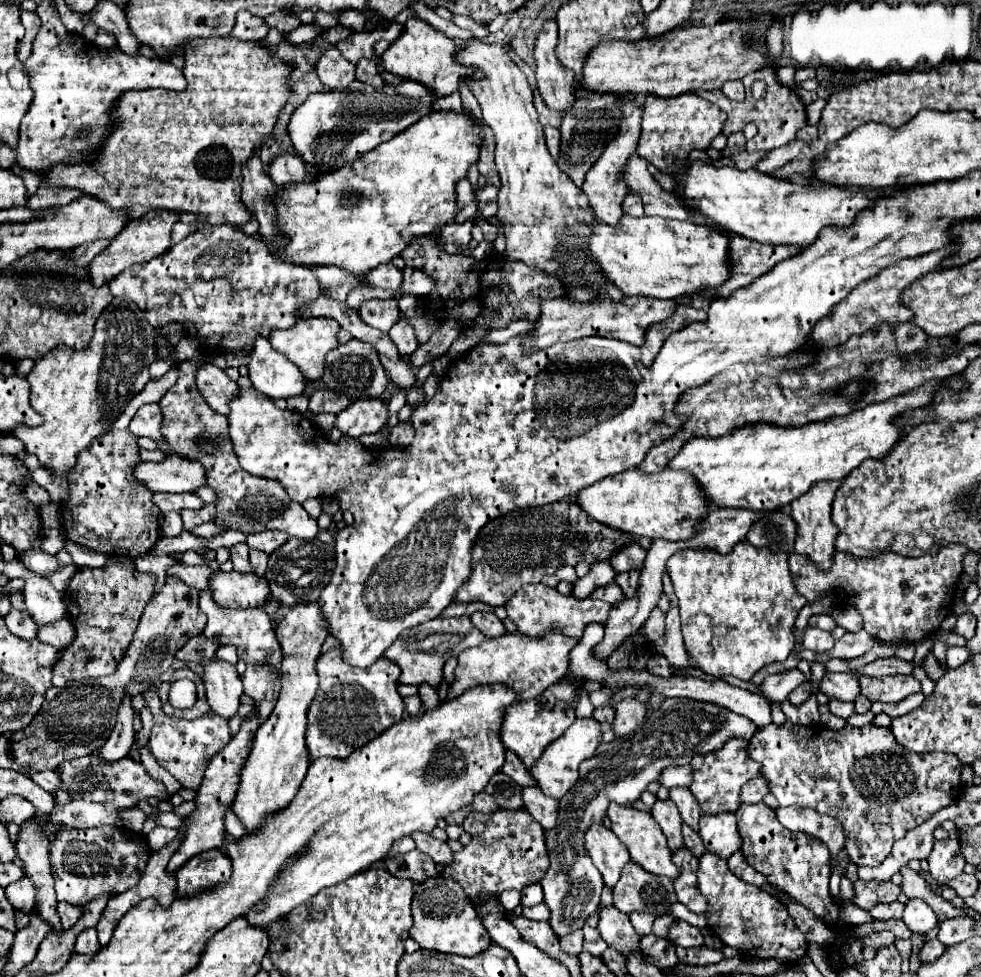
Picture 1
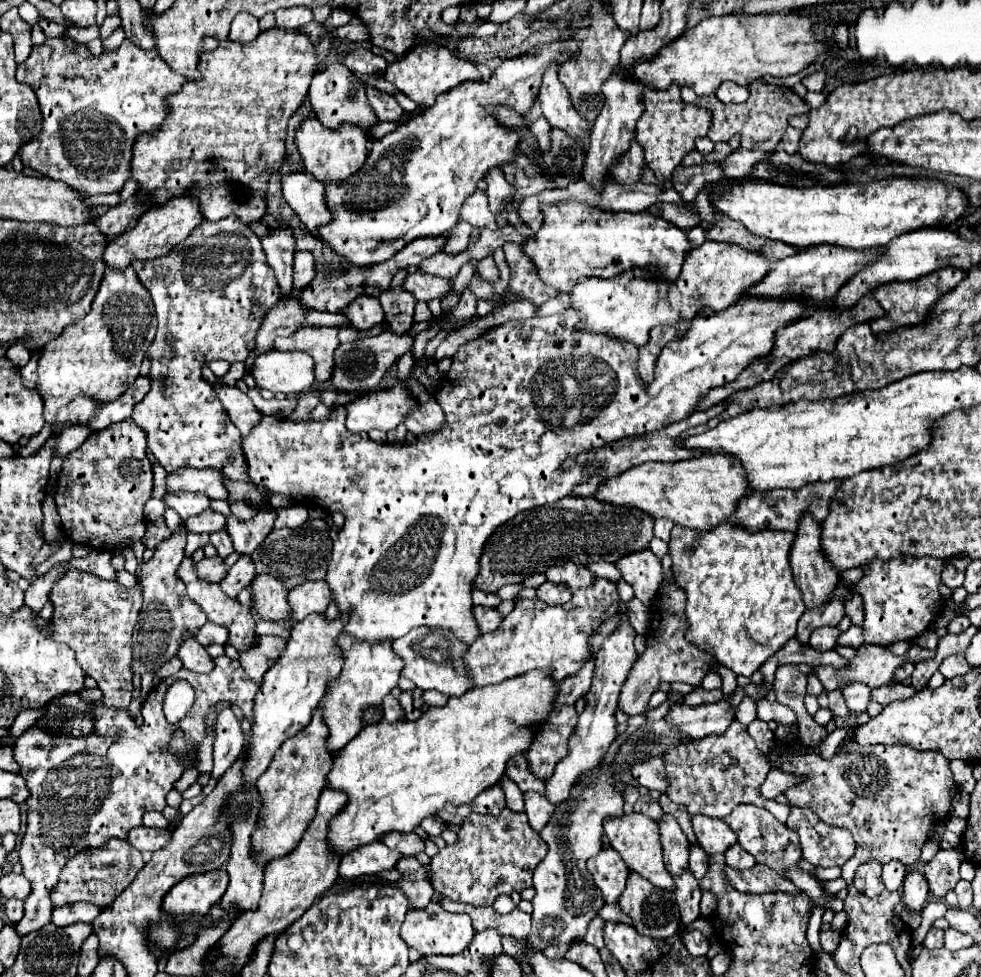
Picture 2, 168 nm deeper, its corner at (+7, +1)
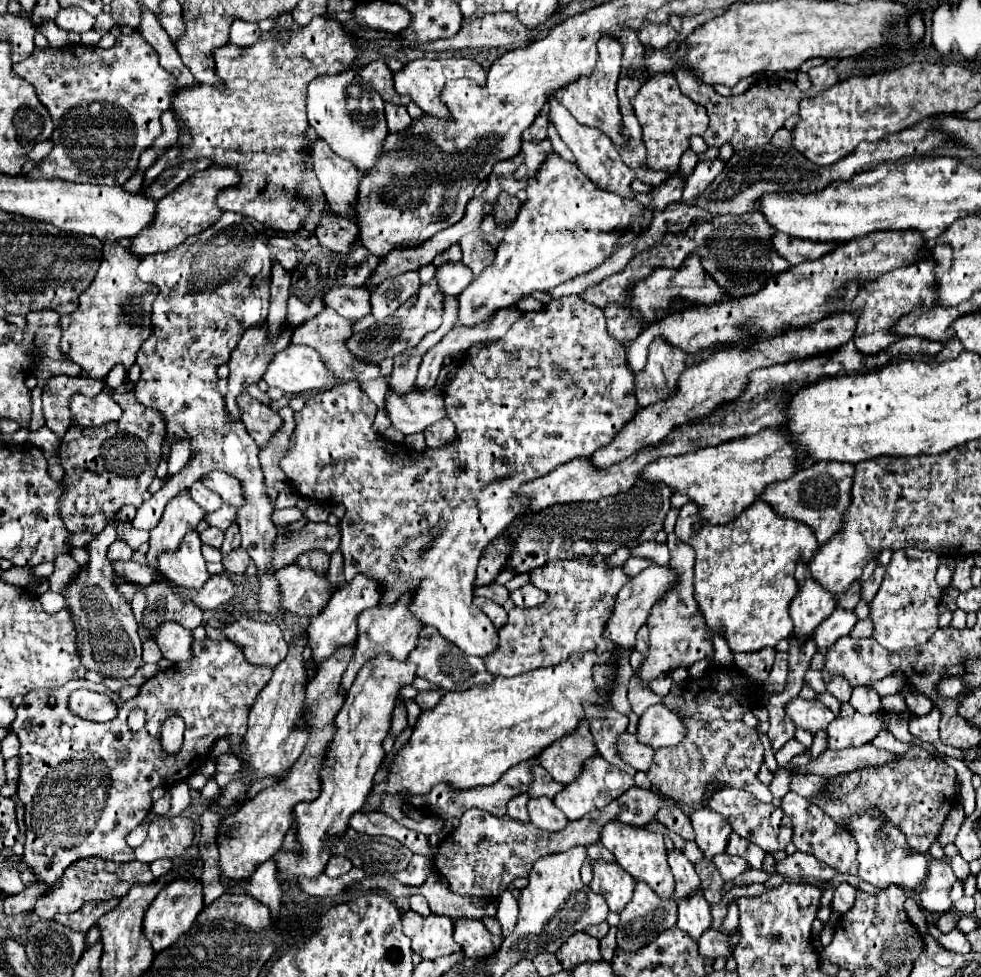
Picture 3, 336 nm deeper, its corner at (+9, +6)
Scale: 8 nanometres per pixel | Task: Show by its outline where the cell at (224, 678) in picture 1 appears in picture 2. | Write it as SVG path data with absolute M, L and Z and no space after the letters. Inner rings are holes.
M189 638L189 640L183 640L179 650L177 650L177 656L181 658L183 662L183 668L187 670L193 670L193 672L211 672L213 670L213 658L207 654L205 646L201 646L195 638Z

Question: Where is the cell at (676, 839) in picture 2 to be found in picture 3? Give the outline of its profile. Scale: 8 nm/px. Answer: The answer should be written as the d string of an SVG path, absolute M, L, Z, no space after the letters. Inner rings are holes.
M671 849L667 853L667 861L675 877L675 899L687 897L691 891L699 889L699 875L695 873L695 867L679 849Z

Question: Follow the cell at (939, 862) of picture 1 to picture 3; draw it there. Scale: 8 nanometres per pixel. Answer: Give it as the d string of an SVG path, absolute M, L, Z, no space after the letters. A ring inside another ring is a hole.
M931 859L927 879L925 879L925 883L921 887L921 895L919 895L921 905L931 913L949 911L953 905L949 899L949 891L955 881L957 881L957 877L947 861Z

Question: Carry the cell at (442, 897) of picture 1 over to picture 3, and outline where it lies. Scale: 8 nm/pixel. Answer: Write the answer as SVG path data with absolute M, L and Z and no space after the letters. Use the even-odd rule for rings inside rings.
M407 911L401 917L403 933L411 939L411 947L423 959L437 959L441 955L451 955L461 951L461 945L453 939L453 921L445 915L419 915Z

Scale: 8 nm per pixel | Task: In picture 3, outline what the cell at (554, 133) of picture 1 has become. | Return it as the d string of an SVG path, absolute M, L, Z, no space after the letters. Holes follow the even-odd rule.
M543 109L537 119L533 121L533 125L523 133L523 141L543 141L547 137L547 127L549 127L549 121L547 121L547 111Z

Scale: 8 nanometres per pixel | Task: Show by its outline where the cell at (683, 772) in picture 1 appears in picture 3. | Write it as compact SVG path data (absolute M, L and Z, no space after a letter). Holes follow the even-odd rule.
M623 733L619 739L617 739L617 749L619 749L619 757L631 765L635 771L647 771L653 763L653 747L649 745L643 745L637 741L635 735L631 733Z

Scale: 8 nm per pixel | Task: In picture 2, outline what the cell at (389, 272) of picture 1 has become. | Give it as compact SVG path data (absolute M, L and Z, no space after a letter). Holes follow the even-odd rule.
M415 272L409 274L405 280L405 288L417 296L421 302L431 302L435 298L443 298L445 294L451 292L453 284L449 278L425 274L425 272Z

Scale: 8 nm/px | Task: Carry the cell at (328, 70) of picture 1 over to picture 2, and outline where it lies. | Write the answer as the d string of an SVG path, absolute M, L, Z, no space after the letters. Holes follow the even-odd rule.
M341 62L331 64L313 76L311 88L307 94L307 102L311 106L311 112L317 116L317 120L321 120L321 124L325 124L325 128L329 128L329 130L337 130L337 128L341 128L341 124L349 124L349 126L361 128L363 132L369 132L373 126L379 124L367 96L365 96L365 86Z

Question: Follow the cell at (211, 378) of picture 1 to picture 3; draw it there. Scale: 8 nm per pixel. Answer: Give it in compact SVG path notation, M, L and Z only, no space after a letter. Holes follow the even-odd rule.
M247 391L237 397L237 405L241 409L241 421L245 423L247 433L257 441L259 447L267 445L267 441L279 429L281 417L271 407L253 399Z

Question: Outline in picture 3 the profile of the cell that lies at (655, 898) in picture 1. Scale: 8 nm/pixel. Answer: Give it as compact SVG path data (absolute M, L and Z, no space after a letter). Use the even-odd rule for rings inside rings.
M637 881L631 901L621 911L621 923L617 925L617 947L623 947L623 951L637 951L639 947L651 943L651 939L657 939L665 929L671 929L677 923L677 901L675 899L661 899L647 887L647 883Z

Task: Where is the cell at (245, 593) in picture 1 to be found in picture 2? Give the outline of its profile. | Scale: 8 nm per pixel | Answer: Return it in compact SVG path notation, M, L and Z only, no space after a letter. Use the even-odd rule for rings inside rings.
M261 574L253 578L253 600L259 616L271 622L283 622L289 618L289 602L287 588L271 574Z

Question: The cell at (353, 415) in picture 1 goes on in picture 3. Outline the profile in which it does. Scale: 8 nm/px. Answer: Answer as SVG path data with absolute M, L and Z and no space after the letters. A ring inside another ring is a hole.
M411 391L409 395L385 397L385 413L391 419L391 425L405 435L421 433L431 423L445 419L443 397L433 395L433 391Z

